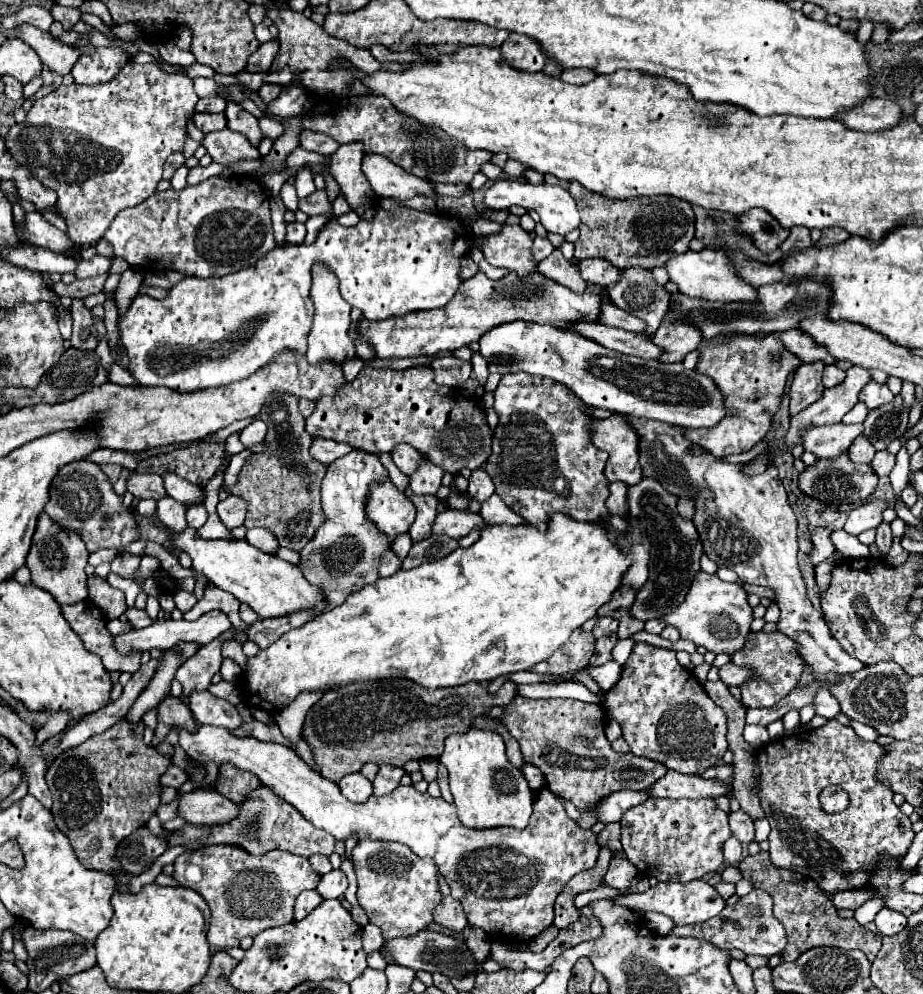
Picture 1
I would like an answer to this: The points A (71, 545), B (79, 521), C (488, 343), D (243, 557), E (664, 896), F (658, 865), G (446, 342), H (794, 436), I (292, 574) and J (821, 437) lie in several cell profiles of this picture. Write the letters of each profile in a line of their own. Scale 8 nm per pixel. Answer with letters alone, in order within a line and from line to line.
A
B
C
D I
E
F
G
H
J

